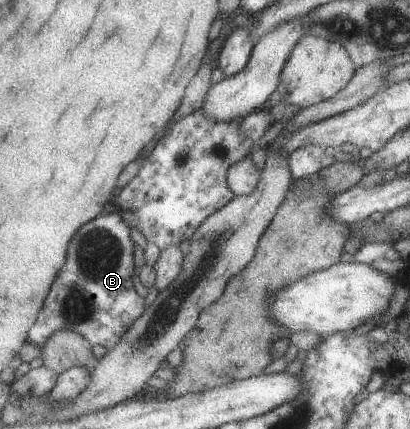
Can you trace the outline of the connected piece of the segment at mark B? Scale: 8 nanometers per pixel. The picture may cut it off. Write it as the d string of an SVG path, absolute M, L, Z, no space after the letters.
M115 210L107 215L99 215L93 221L85 223L73 237L67 247L67 259L59 269L49 295L45 297L43 309L39 311L35 323L29 327L27 342L38 345L41 349L46 339L57 330L67 330L78 333L92 346L97 343L101 347L111 349L121 336L133 325L133 322L143 313L143 299L133 289L133 245L130 238L130 227L121 219Z

